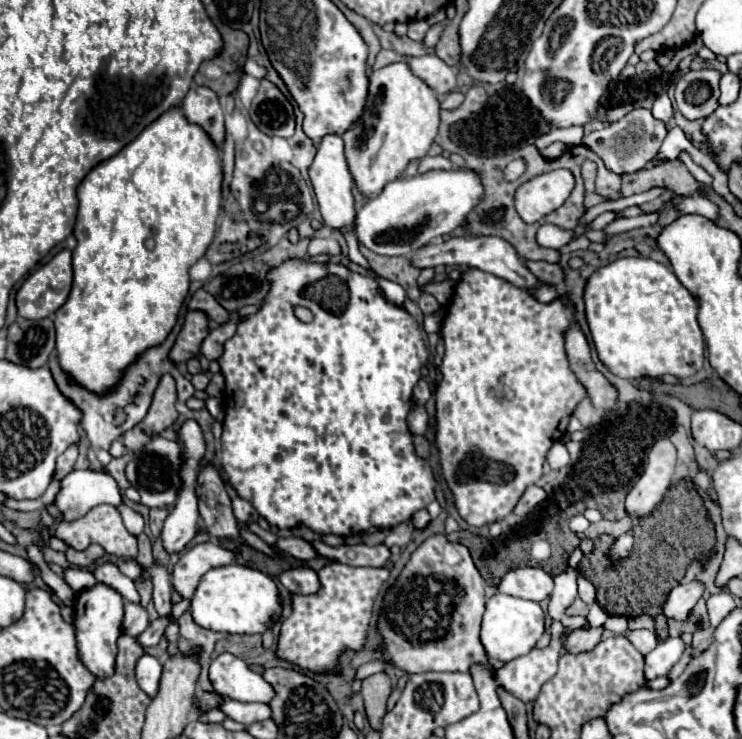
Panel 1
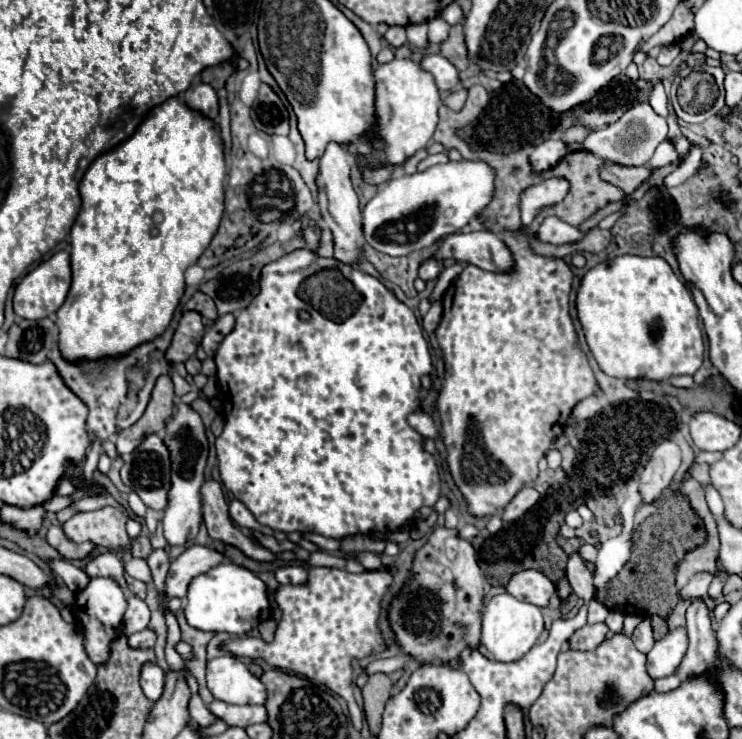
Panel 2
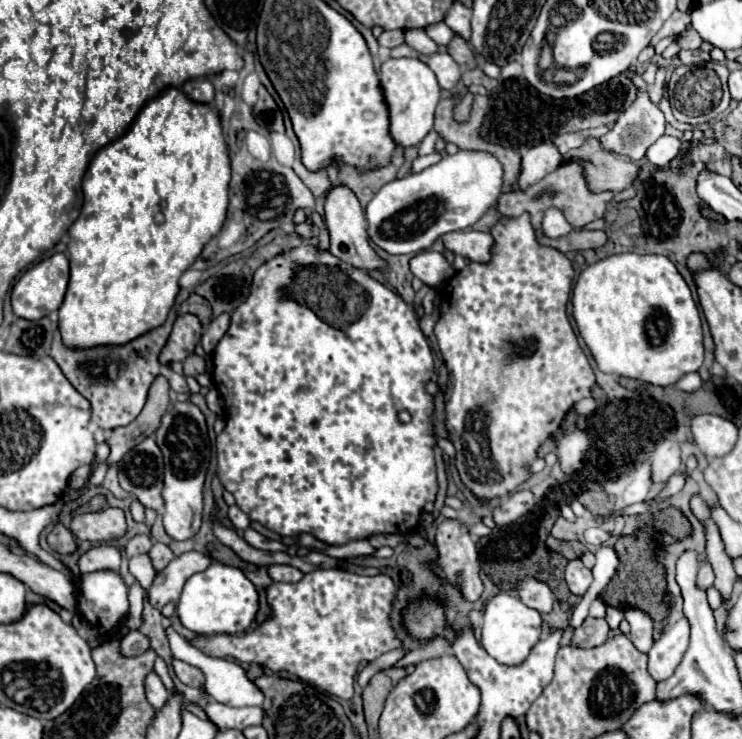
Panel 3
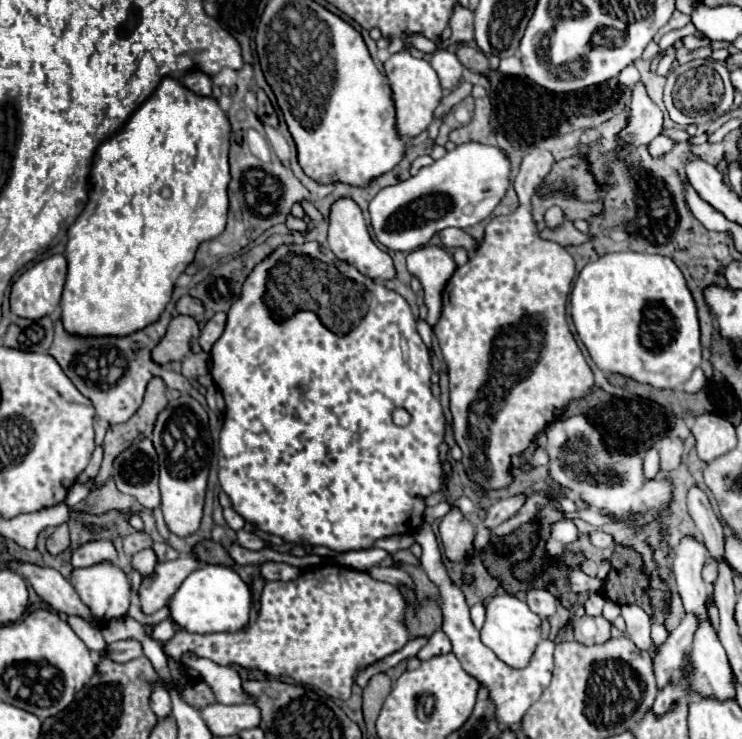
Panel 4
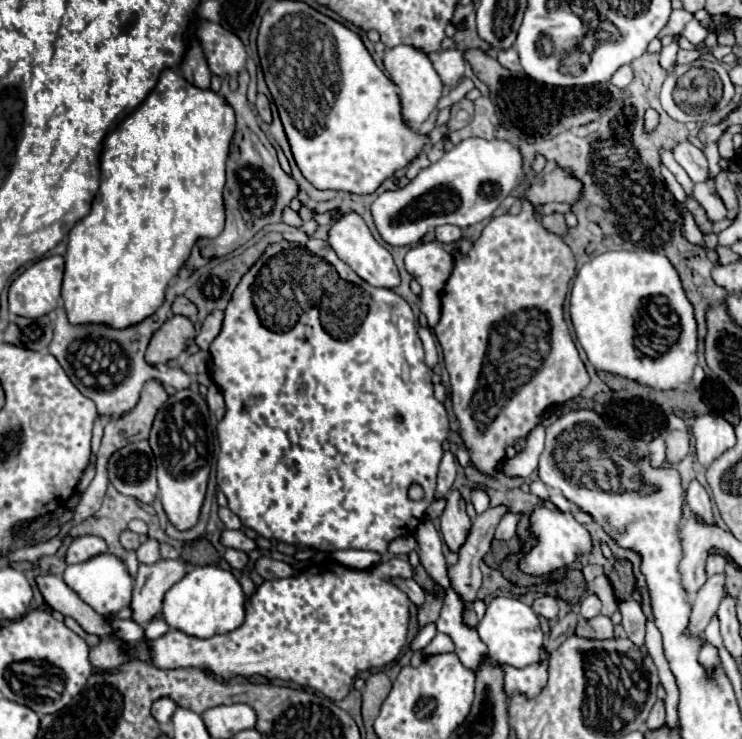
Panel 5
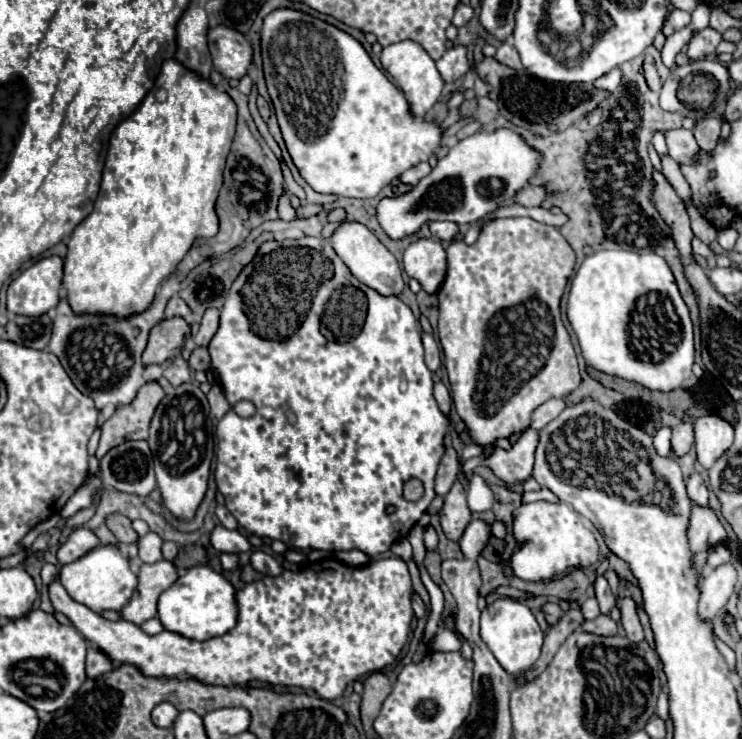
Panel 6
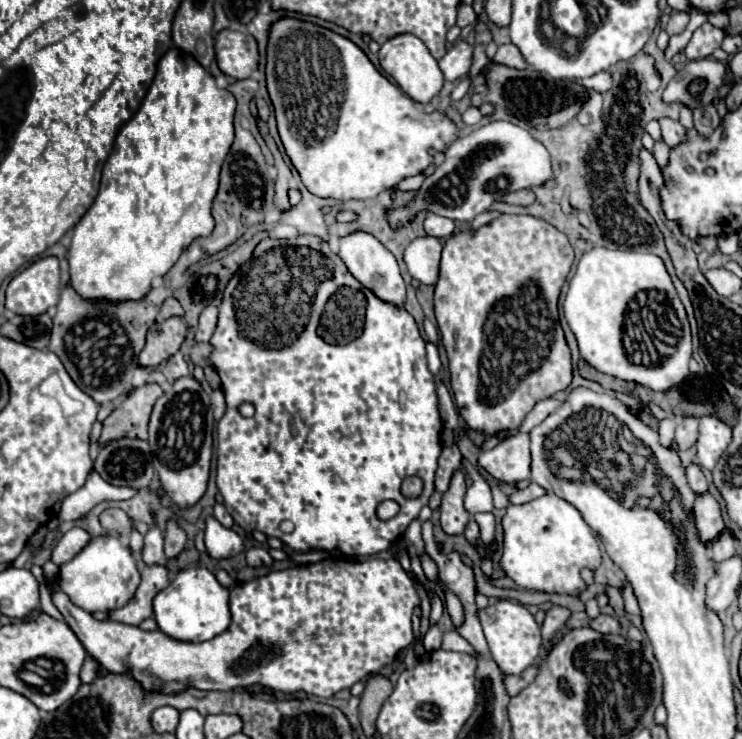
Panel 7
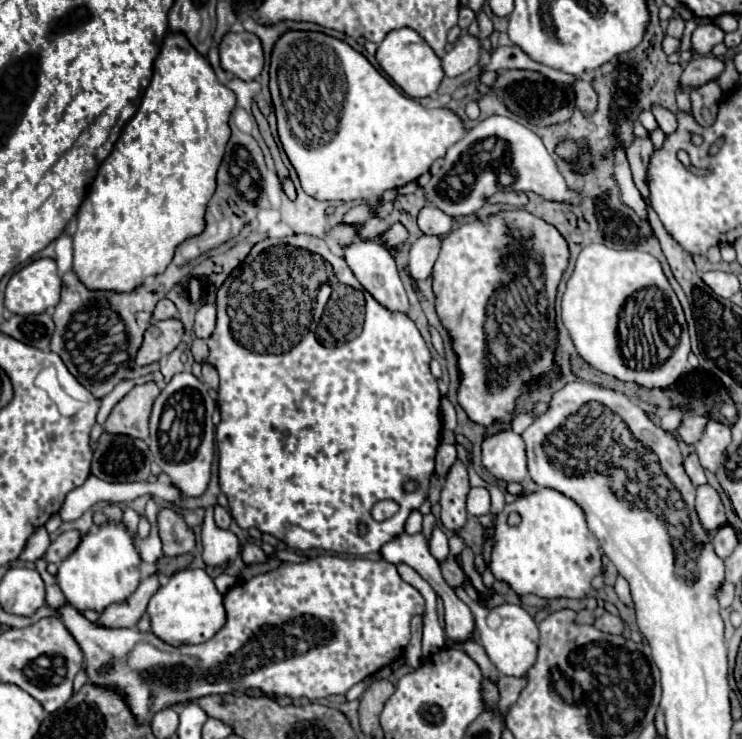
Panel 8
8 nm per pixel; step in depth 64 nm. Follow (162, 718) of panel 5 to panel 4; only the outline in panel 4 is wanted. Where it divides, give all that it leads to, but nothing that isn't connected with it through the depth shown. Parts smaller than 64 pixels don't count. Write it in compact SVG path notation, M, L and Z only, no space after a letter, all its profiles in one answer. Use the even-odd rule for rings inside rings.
M156 686L154 692L152 692L152 698L150 698L150 704L152 704L152 710L154 714L162 720L162 718L168 718L170 712L172 712L172 704L170 704L170 694L166 688L162 686Z

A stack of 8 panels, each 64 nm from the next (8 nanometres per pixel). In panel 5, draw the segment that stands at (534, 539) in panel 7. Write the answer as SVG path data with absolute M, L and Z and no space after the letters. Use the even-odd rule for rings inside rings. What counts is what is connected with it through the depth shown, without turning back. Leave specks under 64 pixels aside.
M542 502L530 512L530 532L536 536L538 544L518 560L518 568L530 576L546 576L558 568L564 568L582 554L590 554L594 546L590 532L572 516L572 512L546 508Z

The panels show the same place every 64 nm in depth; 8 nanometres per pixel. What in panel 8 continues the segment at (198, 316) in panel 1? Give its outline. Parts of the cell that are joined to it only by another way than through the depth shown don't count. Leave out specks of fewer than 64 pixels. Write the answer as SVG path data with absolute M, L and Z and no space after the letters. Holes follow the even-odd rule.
M170 318L170 320L152 322L144 332L142 346L136 354L136 364L148 366L168 356L182 342L182 334L184 334L184 326L180 320Z

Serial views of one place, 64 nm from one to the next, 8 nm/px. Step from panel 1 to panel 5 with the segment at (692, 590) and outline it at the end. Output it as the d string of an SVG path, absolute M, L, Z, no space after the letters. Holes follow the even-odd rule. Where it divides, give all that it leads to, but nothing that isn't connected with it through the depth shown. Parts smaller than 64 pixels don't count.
M710 554L708 556L708 564L706 564L706 574L718 574L726 568L726 556L722 554Z

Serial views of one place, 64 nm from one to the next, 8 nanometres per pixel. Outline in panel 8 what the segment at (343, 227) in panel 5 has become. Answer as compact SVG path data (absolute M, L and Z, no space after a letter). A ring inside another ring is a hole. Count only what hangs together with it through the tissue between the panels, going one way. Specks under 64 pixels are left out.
M358 240L358 242L352 242L348 248L344 248L344 258L346 258L350 270L354 272L354 276L358 278L358 282L374 296L374 300L378 304L382 304L390 312L408 314L410 306L408 306L406 290L404 290L404 284L398 276L396 262L394 262L392 254L386 248L382 248L380 244L376 244L372 240Z

